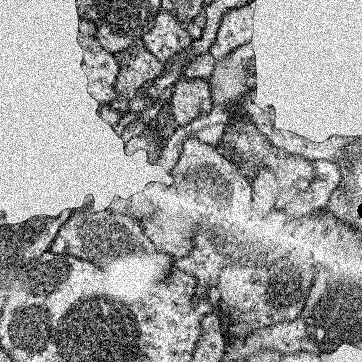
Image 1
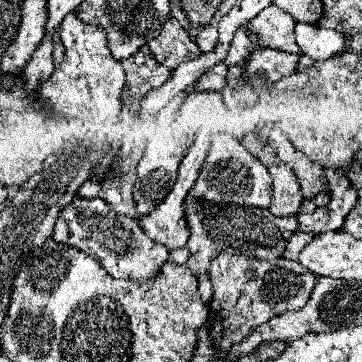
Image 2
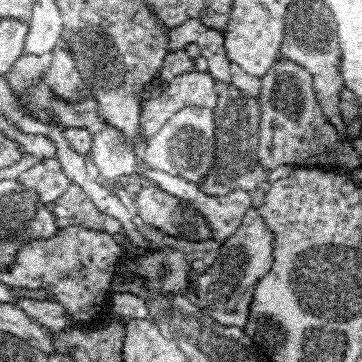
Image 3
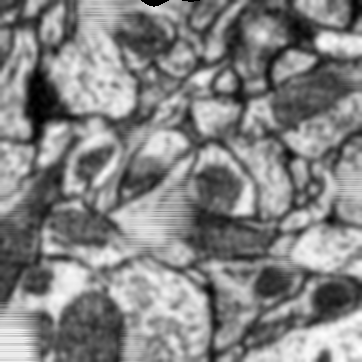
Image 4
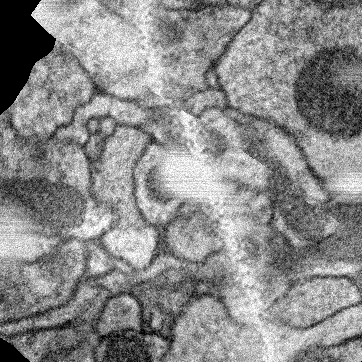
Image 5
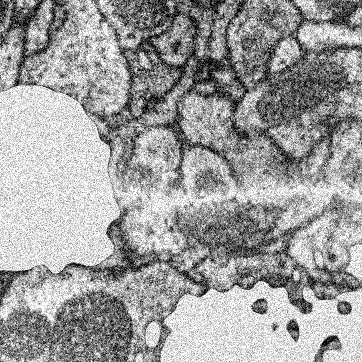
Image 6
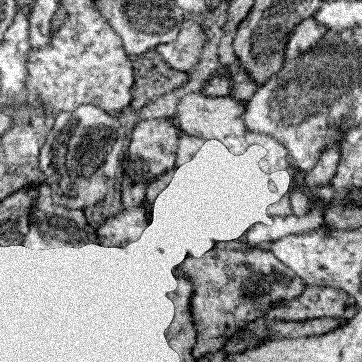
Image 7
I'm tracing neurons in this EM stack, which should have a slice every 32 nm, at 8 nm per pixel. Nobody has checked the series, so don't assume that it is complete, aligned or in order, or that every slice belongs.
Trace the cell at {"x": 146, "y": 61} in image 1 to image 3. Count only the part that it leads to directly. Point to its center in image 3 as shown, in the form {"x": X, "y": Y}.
{"x": 73, "y": 208}

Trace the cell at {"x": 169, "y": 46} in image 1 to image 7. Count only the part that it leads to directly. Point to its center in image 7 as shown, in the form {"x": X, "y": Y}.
{"x": 181, "y": 55}

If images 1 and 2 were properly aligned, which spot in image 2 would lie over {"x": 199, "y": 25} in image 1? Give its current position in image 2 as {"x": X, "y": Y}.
{"x": 209, "y": 37}

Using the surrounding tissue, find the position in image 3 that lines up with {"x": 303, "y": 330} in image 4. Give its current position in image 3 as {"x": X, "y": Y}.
{"x": 346, "y": 61}

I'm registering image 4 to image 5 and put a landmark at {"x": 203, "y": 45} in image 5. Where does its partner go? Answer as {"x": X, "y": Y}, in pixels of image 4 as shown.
{"x": 232, "y": 298}

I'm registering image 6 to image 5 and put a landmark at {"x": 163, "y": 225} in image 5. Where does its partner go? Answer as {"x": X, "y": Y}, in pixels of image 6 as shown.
{"x": 185, "y": 151}

